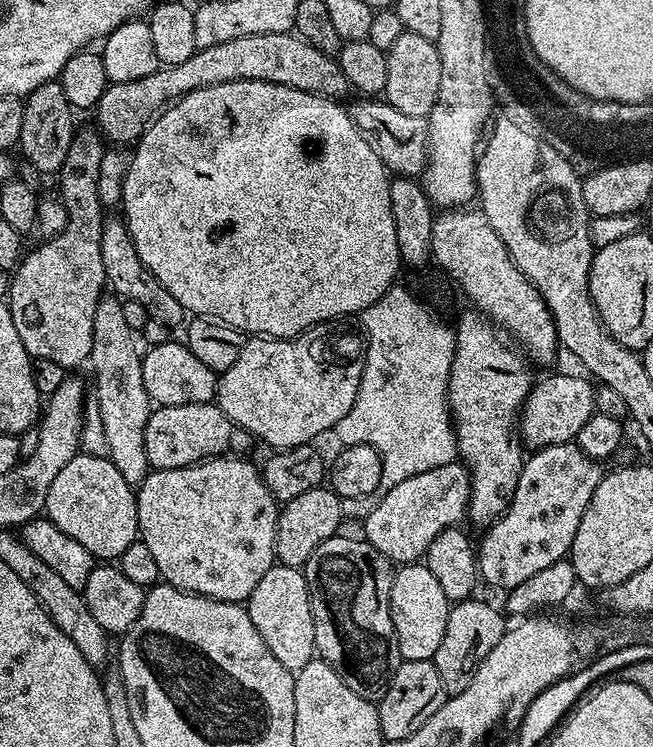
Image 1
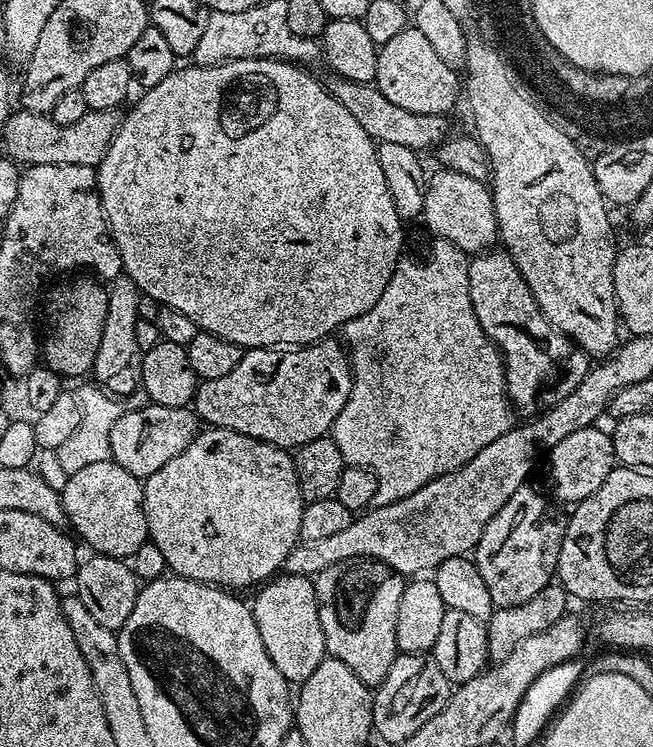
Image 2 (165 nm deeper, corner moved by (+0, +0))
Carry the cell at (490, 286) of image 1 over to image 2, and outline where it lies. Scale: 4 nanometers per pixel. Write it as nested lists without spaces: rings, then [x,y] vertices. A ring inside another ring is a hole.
[[[446,167],[439,171],[433,176],[431,173],[428,180],[422,224],[433,232],[433,237],[450,242],[466,254],[491,249],[498,240],[491,187],[483,180],[470,178],[470,174],[458,174]]]

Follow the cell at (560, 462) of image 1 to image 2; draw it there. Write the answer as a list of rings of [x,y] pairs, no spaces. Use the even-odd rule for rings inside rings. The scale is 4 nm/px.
[[[525,482],[521,488],[514,490],[510,502],[490,518],[486,530],[482,530],[482,538],[476,543],[474,559],[478,566],[478,574],[482,574],[482,582],[486,582],[486,590],[490,590],[490,598],[496,608],[520,606],[529,598],[534,598],[538,590],[553,583],[556,576],[556,563],[564,537],[565,521],[554,509],[548,508],[549,497],[531,488],[531,483]]]

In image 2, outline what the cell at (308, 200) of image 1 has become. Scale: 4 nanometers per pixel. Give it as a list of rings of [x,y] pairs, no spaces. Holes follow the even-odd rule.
[[[261,58],[258,60],[228,60],[224,64],[215,64],[198,68],[195,66],[177,67],[158,86],[147,89],[143,93],[144,97],[129,110],[121,119],[120,129],[116,131],[116,136],[110,142],[102,162],[96,168],[96,187],[100,193],[100,201],[104,207],[104,213],[108,219],[108,228],[112,232],[112,240],[116,244],[118,254],[122,258],[124,267],[122,272],[129,276],[140,288],[141,293],[150,295],[151,298],[165,308],[178,310],[178,314],[186,314],[190,322],[202,332],[209,332],[218,338],[226,338],[226,342],[234,342],[242,349],[249,348],[274,348],[277,346],[303,346],[306,344],[315,344],[317,340],[323,340],[331,337],[335,330],[343,329],[345,324],[349,324],[354,318],[366,314],[382,298],[386,290],[386,282],[396,269],[396,263],[402,259],[400,252],[404,248],[404,228],[405,225],[400,219],[398,210],[394,210],[394,198],[390,198],[390,186],[386,186],[386,177],[382,174],[382,162],[378,162],[378,145],[375,140],[358,126],[358,121],[354,119],[354,114],[342,106],[342,102],[335,100],[323,83],[319,84],[314,77],[303,67],[281,58]]]

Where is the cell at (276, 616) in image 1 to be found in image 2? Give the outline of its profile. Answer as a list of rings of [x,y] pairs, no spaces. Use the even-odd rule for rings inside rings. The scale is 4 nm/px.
[[[280,574],[267,581],[256,594],[256,601],[251,601],[250,607],[254,622],[258,622],[258,634],[262,634],[262,646],[266,646],[266,654],[270,654],[270,662],[278,666],[282,678],[286,678],[289,685],[299,686],[306,678],[310,678],[310,674],[314,674],[314,670],[318,670],[318,666],[326,658],[315,583],[307,576]]]

